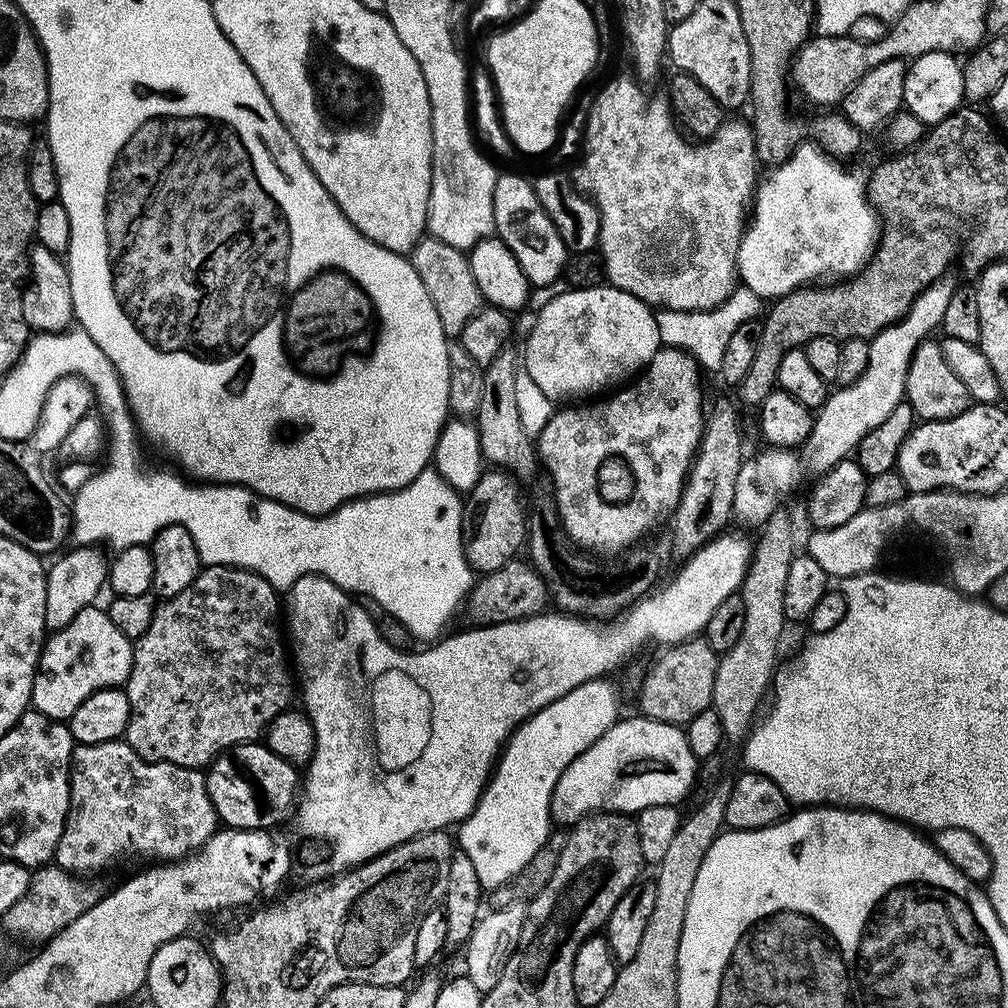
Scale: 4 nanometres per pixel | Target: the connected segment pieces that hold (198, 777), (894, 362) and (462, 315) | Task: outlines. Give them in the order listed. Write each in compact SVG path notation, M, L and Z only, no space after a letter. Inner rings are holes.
M121 738L110 742L98 742L97 744L76 744L72 750L72 770L70 778L70 806L66 814L66 822L62 830L62 838L58 838L58 846L54 857L55 867L71 872L81 878L87 877L87 872L100 872L107 864L120 860L124 855L141 856L144 862L175 862L191 856L196 849L202 847L216 831L218 831L218 817L214 806L210 802L208 782L205 773L199 768L183 768L170 762L150 762L143 760L132 747L127 739Z
M948 276L940 277L932 283L926 290L915 299L911 310L897 323L891 324L890 327L883 328L878 335L869 339L867 352L867 364L862 374L852 384L843 385L829 393L828 400L817 411L813 419L810 438L804 445L804 464L819 474L828 469L832 469L838 462L847 459L860 444L862 438L875 426L883 421L894 410L895 406L903 403L905 394L906 374L909 372L909 363L913 358L914 350L920 345L921 341L927 339L934 330L940 328L941 320L946 314L947 303L956 289Z
M428 234L417 242L416 247L413 248L410 253L410 259L412 261L412 265L414 266L414 270L418 274L418 278L422 278L422 286L426 286L426 294L430 294L430 302L434 302L434 310L438 310L438 322L442 322L444 335L449 338L459 337L461 330L466 326L466 322L470 322L470 318L474 318L474 314L479 312L482 305L485 303L483 294L478 290L478 282L474 282L474 274L470 270L470 262L468 261L467 255L465 255L461 249L450 246L446 242L439 240L436 236Z

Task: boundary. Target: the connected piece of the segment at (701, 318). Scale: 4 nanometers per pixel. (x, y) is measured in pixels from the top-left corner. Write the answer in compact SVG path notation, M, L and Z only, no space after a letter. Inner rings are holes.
M737 286L726 298L726 302L722 302L717 308L705 312L683 312L673 308L662 308L656 312L656 321L661 345L689 352L701 369L719 370L722 366L722 353L726 351L726 342L730 342L730 334L734 334L734 330L738 330L742 322L757 319L761 312L760 296L754 294L754 290Z

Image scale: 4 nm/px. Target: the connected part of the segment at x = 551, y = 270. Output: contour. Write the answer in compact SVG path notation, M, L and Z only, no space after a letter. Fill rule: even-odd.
M497 175L494 186L494 218L496 219L495 235L512 251L514 258L522 266L522 274L526 274L529 285L544 288L566 272L569 251L562 242L554 222L542 210L542 202L538 202L536 189L531 179L524 176Z

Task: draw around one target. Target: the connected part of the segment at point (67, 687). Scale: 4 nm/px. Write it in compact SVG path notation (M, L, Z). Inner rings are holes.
M103 607L82 609L78 614L74 614L74 618L66 626L55 629L47 637L40 654L40 663L36 665L31 707L55 720L68 721L74 710L78 710L78 706L82 706L82 702L90 698L90 694L103 688L127 685L128 675L132 669L133 647L133 641L128 640L126 634L122 634L122 630L114 626L114 622L110 622L108 613Z

